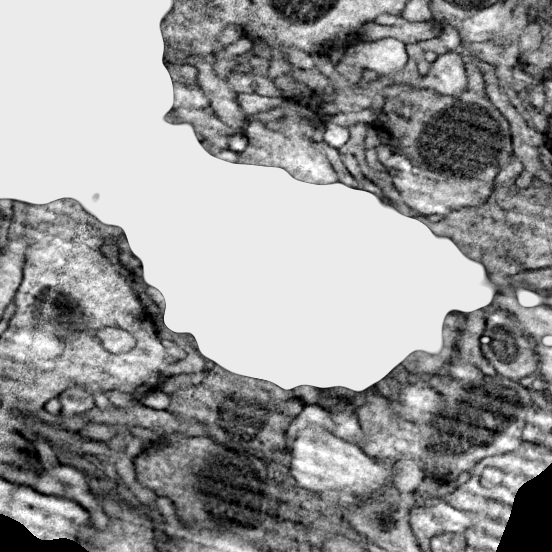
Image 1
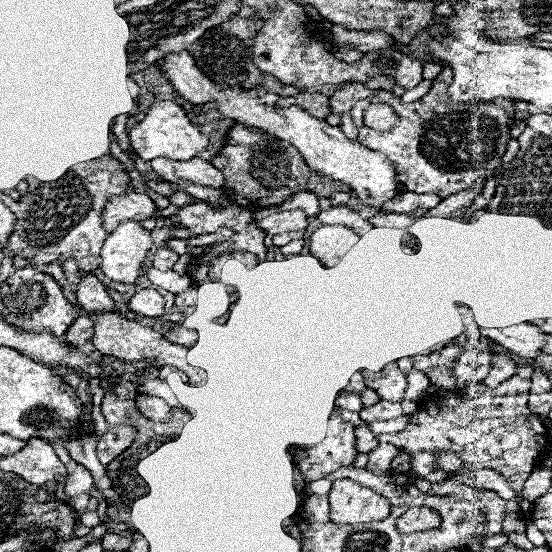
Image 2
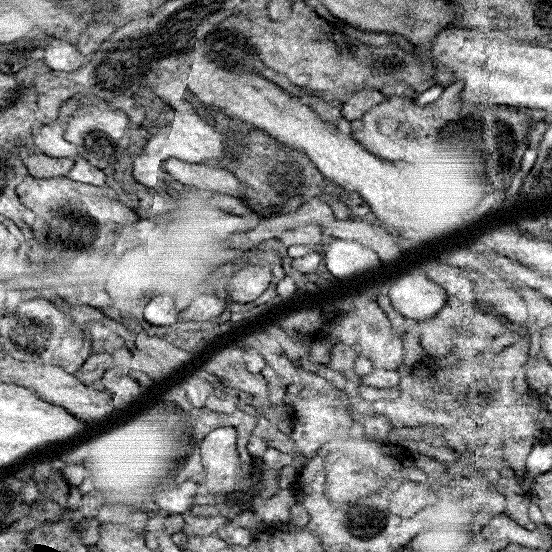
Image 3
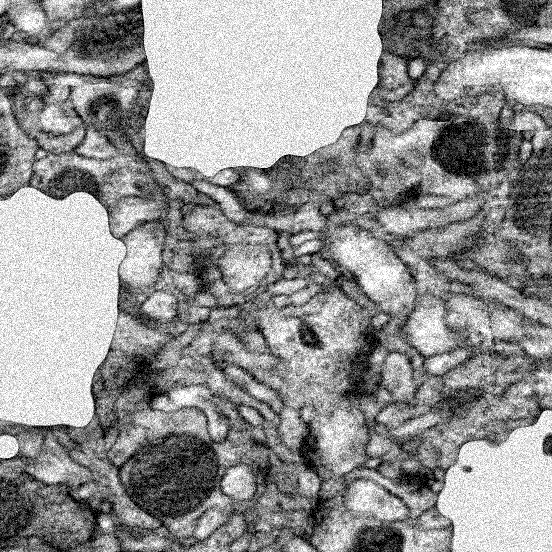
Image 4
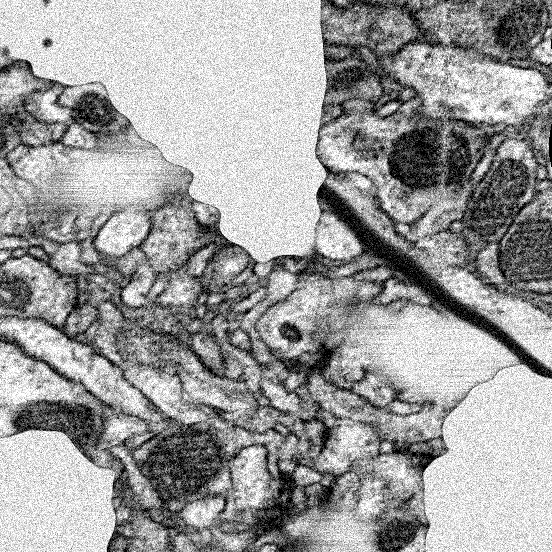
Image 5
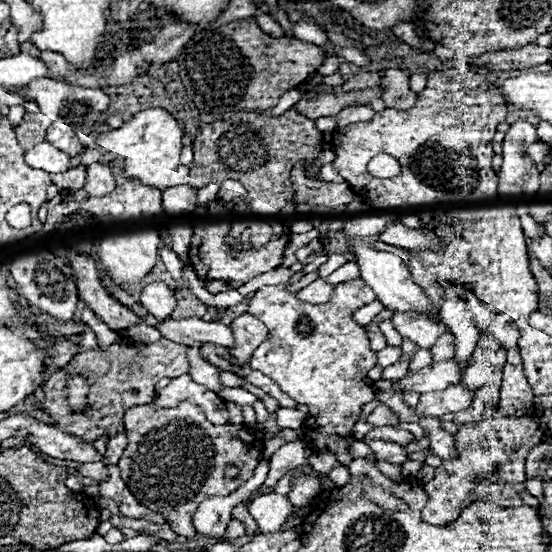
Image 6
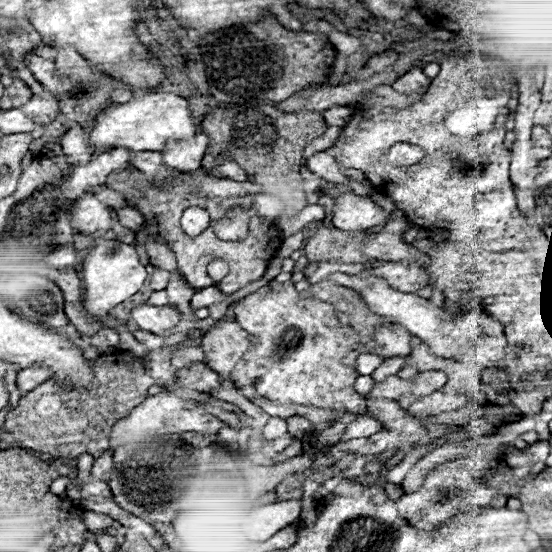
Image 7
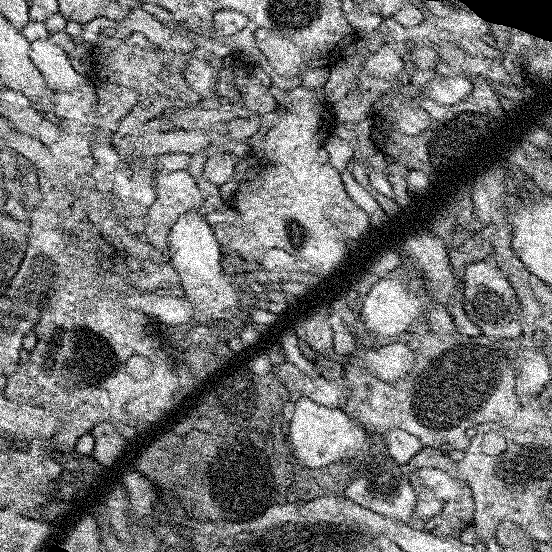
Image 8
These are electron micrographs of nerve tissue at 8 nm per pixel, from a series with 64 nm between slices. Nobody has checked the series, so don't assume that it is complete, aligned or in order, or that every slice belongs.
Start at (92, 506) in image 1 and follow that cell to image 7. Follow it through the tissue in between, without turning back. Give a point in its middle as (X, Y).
(397, 4)

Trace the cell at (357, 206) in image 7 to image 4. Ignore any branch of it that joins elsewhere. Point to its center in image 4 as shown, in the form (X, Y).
(398, 221)

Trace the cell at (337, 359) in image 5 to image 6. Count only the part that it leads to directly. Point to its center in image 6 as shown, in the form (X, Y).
(390, 355)

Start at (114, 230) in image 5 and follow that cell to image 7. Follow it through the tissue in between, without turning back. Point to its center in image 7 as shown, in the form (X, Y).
(112, 274)

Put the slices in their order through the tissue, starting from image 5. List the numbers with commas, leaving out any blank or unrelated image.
5, 3, 2, 4, 8, 6, 1, 7

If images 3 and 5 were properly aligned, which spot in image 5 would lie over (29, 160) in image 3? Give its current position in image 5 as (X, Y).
(21, 128)

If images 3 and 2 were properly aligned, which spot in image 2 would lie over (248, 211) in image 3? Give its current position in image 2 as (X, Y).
(235, 205)

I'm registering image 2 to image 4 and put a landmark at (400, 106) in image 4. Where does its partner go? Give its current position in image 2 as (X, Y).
(414, 107)

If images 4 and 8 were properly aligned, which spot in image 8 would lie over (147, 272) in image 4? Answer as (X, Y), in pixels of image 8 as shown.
(381, 297)

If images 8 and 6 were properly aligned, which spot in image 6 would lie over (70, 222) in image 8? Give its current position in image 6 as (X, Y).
(485, 241)

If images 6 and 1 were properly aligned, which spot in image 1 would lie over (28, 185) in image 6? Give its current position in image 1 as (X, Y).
(472, 501)

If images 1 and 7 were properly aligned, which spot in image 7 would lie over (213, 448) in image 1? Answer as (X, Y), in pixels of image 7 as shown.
(267, 93)

